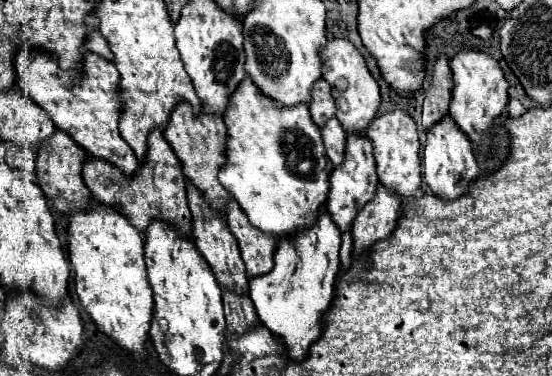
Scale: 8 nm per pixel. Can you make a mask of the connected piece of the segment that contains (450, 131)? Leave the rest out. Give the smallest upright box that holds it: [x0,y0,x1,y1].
[423,113,479,199]

